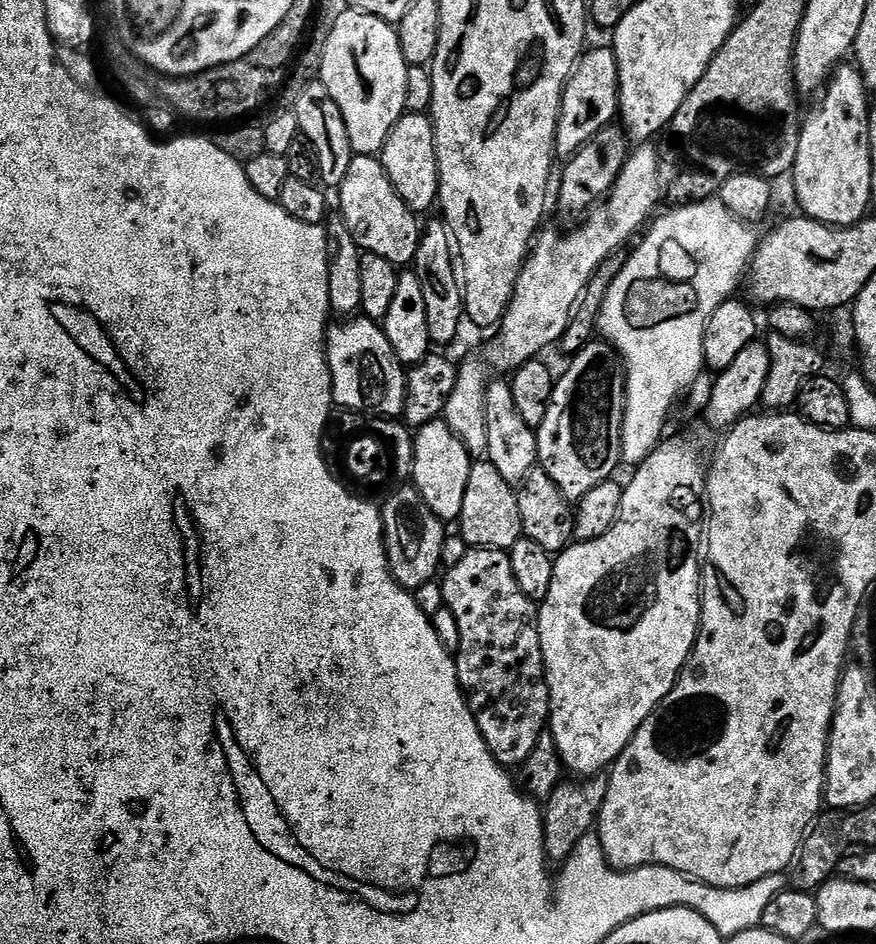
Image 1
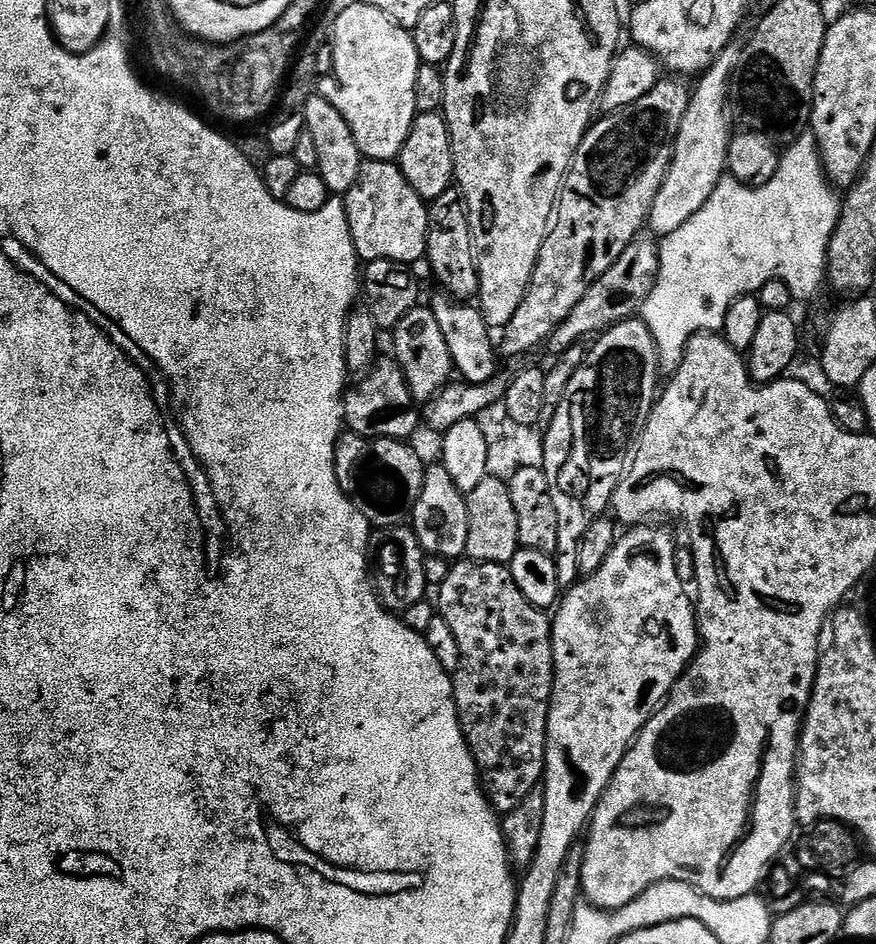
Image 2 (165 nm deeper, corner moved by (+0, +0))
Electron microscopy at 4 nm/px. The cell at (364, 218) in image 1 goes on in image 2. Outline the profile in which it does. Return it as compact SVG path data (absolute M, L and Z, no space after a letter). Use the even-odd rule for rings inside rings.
M365 159L354 186L343 193L342 199L350 238L361 261L389 260L416 266L419 260L421 263L425 259L428 251L428 204L414 194L414 186L406 182L406 174L402 174L399 163Z

